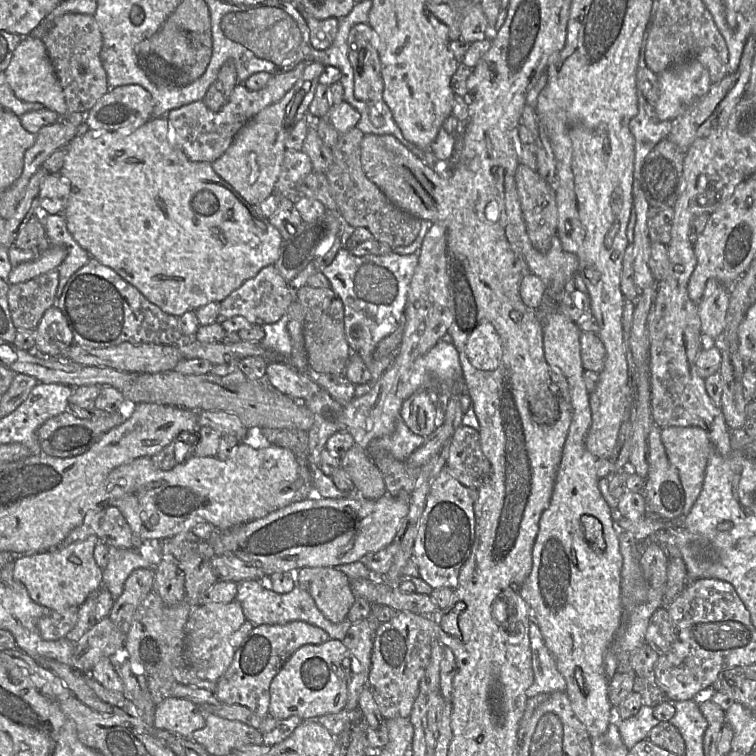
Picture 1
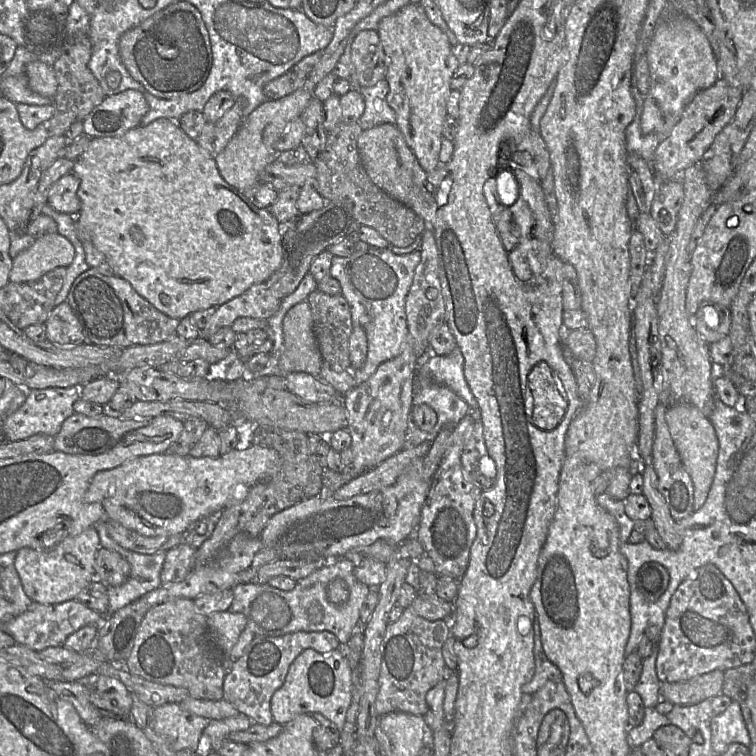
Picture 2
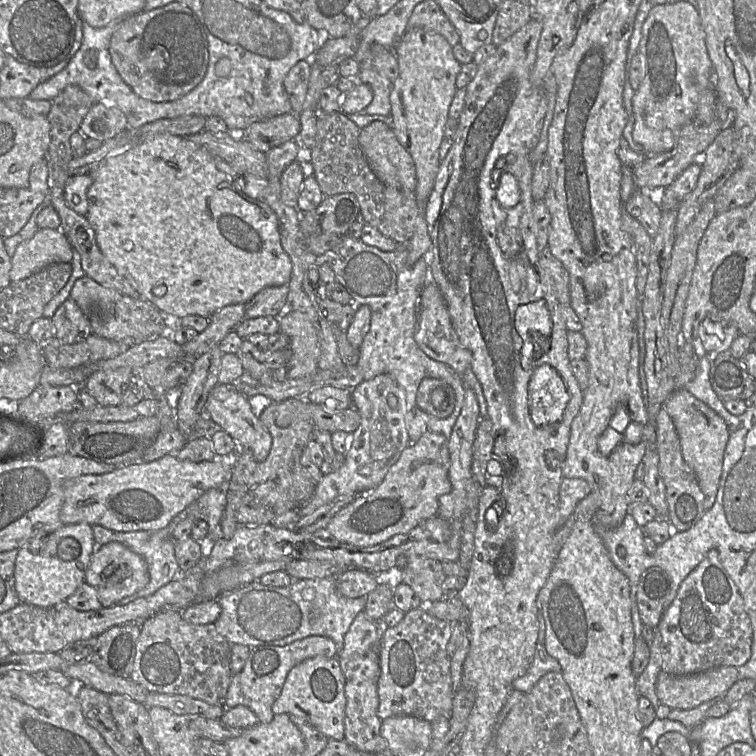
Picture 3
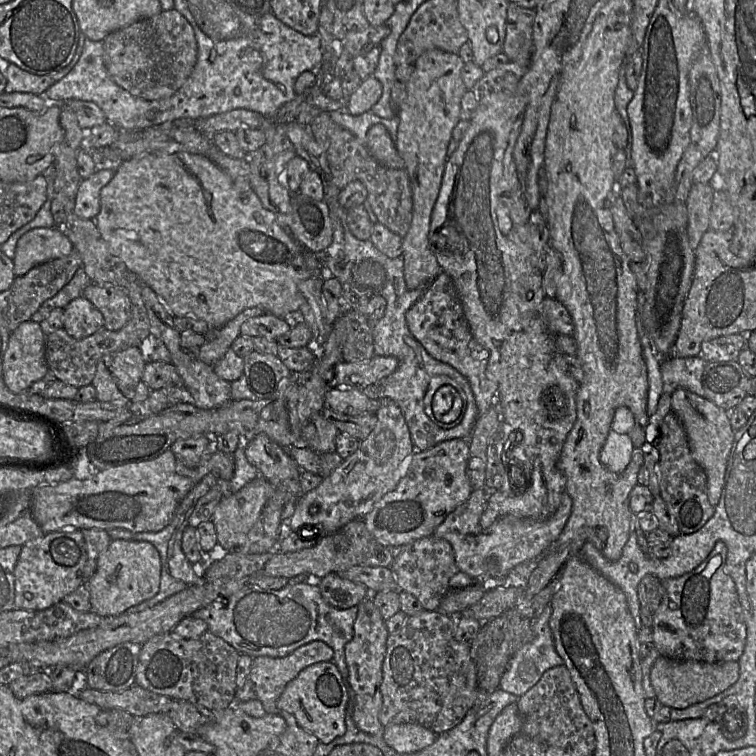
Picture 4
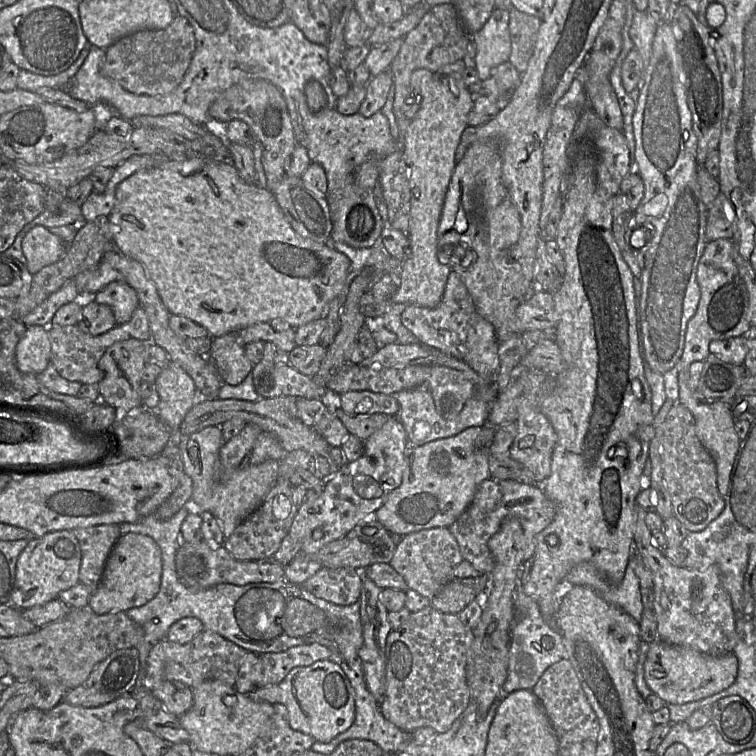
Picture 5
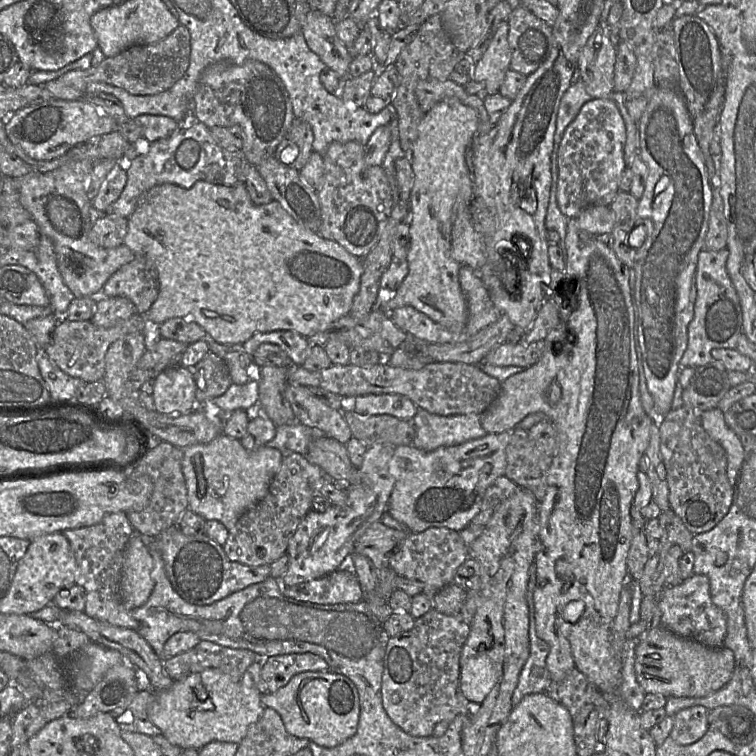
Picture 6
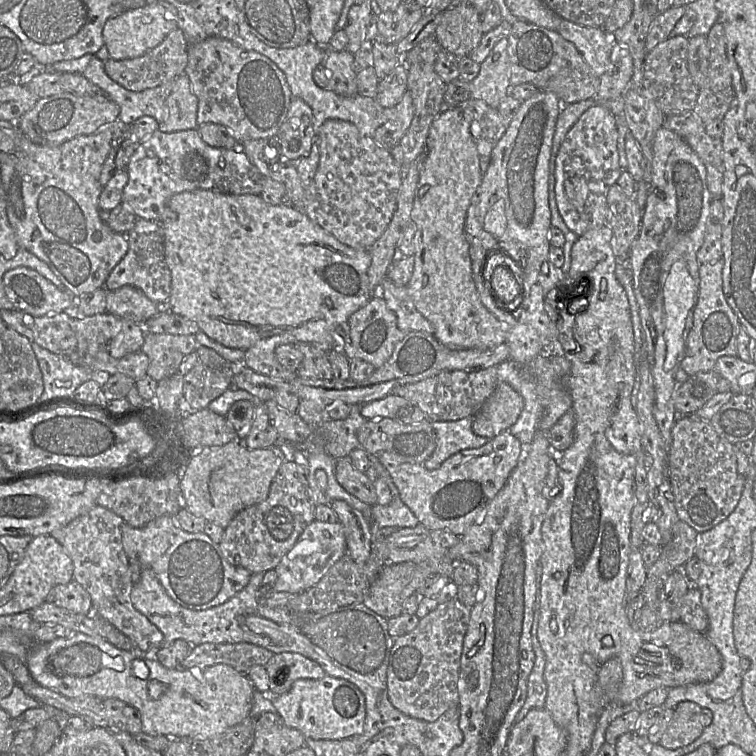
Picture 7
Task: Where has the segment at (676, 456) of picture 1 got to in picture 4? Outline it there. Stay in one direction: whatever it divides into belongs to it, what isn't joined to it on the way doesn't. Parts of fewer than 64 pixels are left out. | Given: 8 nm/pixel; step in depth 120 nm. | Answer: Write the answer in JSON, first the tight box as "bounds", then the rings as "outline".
{"bounds":[671,388,735,506],"outline":[[[678,388],[671,393],[671,412],[677,415],[686,431],[691,454],[707,475],[709,501],[716,506],[721,497],[729,455],[735,438],[735,431],[727,412],[707,398],[684,388]]]}

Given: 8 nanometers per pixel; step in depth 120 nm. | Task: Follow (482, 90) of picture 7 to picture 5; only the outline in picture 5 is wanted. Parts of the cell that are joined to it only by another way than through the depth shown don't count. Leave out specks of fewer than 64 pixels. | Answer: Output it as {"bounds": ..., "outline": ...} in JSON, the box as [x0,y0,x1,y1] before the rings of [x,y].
{"bounds":[471,8,511,81],"outline":[[[495,8],[483,28],[471,36],[476,44],[476,67],[480,81],[490,77],[493,67],[509,61],[511,39],[510,10]]]}

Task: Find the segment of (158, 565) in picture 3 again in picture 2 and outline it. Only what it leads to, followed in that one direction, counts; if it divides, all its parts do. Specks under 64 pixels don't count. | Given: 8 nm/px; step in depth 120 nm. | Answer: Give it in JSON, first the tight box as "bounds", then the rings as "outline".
{"bounds":[94,520,166,614],"outline":[[[106,520],[97,522],[94,528],[98,532],[101,547],[119,553],[131,566],[130,576],[126,582],[119,586],[107,586],[109,614],[114,614],[162,585],[160,573],[166,552],[140,554],[123,548],[108,535]]]}

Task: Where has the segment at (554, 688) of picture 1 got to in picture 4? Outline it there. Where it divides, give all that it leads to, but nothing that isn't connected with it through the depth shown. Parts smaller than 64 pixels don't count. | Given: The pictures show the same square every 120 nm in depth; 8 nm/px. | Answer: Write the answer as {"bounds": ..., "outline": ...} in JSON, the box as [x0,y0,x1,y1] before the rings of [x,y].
{"bounds":[499,604,564,697],"outline":[[[548,604],[537,618],[531,620],[532,639],[524,643],[513,655],[500,680],[499,688],[520,697],[535,686],[547,670],[564,664],[554,646],[553,634],[550,628],[551,614],[552,608]]]}

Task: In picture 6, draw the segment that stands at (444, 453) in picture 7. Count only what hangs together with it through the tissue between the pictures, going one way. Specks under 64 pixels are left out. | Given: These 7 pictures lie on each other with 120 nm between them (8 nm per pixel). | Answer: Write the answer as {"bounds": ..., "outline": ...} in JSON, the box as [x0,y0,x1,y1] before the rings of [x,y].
{"bounds":[411,407,487,451],"outline":[[[417,407],[411,422],[415,427],[412,446],[422,451],[456,446],[487,434],[475,413],[441,416]]]}

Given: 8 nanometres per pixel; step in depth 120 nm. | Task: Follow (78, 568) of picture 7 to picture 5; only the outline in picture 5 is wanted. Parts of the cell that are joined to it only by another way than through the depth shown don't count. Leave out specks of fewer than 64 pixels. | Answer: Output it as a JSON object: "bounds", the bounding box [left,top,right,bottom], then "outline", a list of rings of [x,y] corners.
{"bounds":[71,524,122,594],"outline":[[[108,524],[71,530],[77,538],[81,549],[81,566],[79,582],[84,584],[92,594],[103,574],[105,563],[122,535],[119,525]]]}

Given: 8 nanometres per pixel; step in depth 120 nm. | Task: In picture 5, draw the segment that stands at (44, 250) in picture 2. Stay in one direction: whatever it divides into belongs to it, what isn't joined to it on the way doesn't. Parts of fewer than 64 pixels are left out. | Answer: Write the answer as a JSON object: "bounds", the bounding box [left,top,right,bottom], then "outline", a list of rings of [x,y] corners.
{"bounds":[22,226,68,276],"outline":[[[35,226],[27,232],[22,241],[26,269],[33,276],[44,267],[58,262],[68,245],[44,226]]]}

